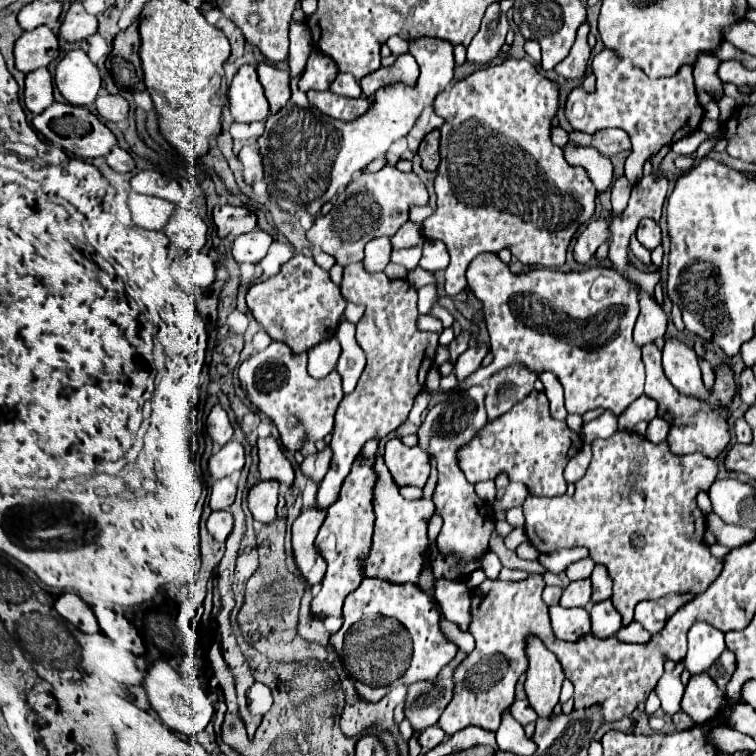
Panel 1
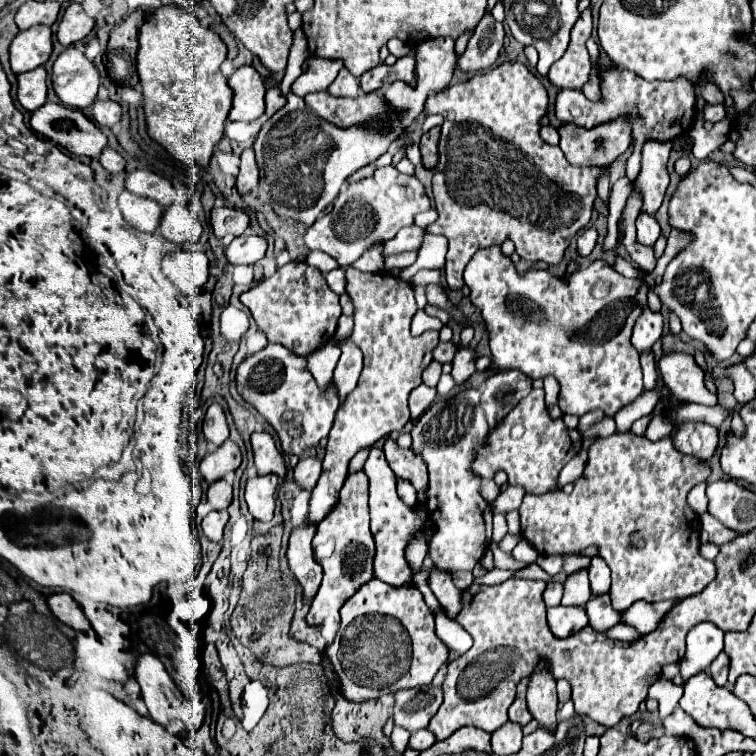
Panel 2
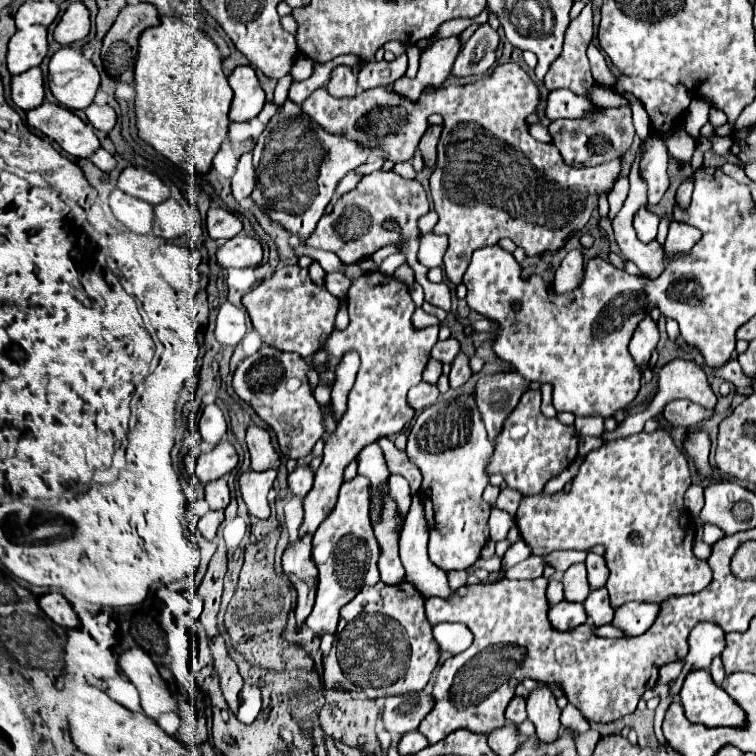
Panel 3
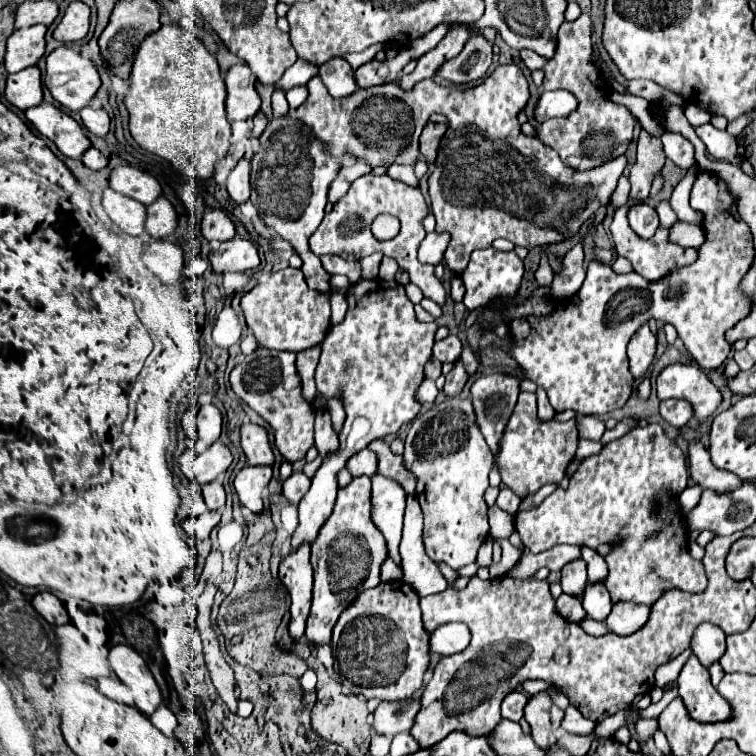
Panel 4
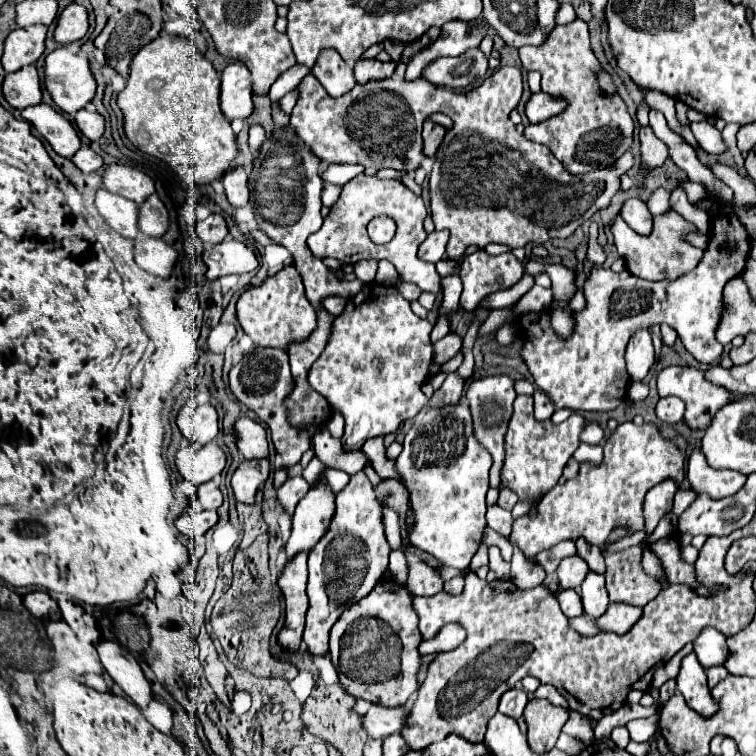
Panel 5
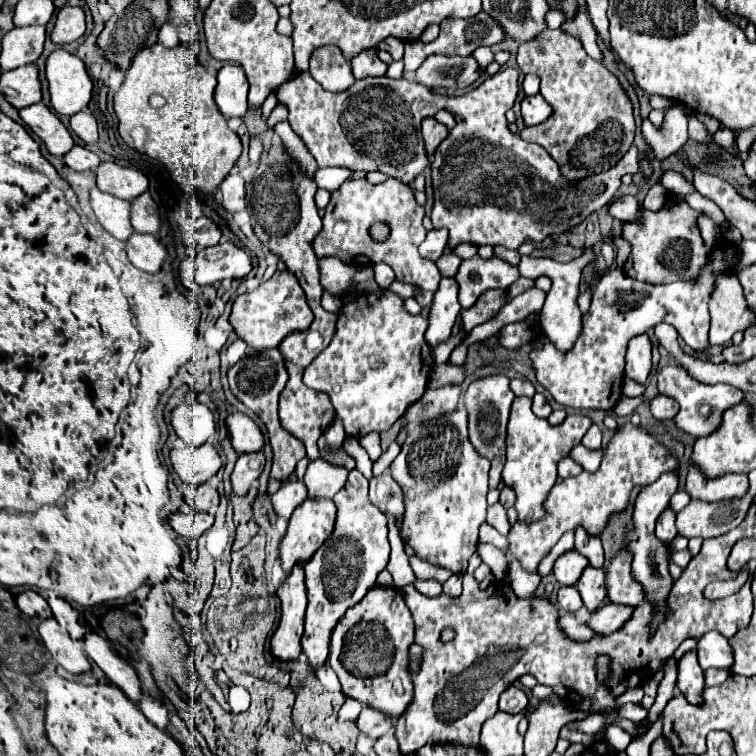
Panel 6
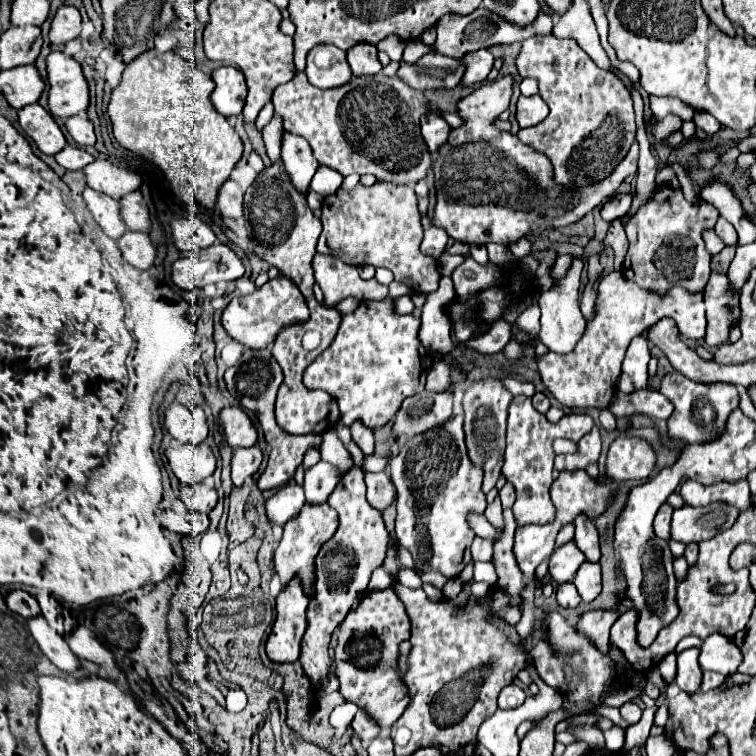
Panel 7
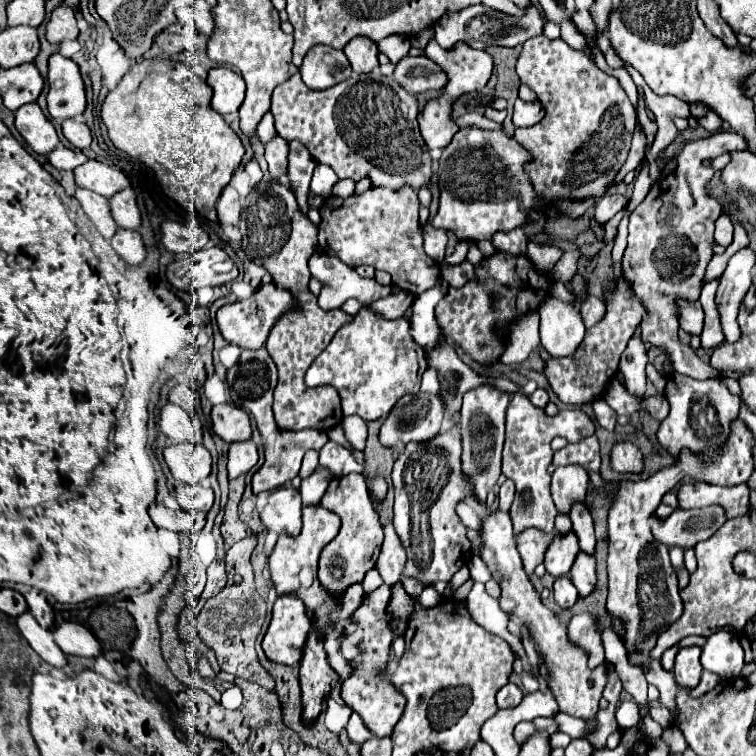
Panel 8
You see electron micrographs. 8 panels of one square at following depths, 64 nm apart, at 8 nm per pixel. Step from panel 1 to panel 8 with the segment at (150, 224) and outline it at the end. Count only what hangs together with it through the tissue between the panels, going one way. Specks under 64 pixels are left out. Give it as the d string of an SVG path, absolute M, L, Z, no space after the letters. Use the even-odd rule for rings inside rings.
M78 188L74 198L80 202L84 214L90 218L90 222L96 226L96 230L104 238L110 238L118 230L116 222L112 220L110 212L108 212L108 200L104 196L90 192L90 190L84 190L84 188Z

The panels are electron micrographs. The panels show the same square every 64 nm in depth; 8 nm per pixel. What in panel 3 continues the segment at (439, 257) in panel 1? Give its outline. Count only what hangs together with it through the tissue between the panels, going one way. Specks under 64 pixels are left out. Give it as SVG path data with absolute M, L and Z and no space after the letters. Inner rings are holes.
M434 232L420 236L420 250L418 250L418 262L426 268L442 266L444 252L448 248L448 236L438 236ZM403 264L397 268L393 277L400 280L400 282L404 282L404 284L406 284L408 287L411 287L415 282L414 272L410 266L408 266L408 264Z

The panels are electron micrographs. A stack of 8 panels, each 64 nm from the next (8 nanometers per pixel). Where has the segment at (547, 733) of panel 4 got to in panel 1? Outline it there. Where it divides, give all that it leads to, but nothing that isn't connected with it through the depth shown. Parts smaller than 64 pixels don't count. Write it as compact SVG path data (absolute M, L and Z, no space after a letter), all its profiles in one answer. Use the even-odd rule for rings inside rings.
M528 638L528 672L526 672L526 694L532 710L538 716L550 718L554 706L558 704L560 686L564 674L560 672L560 662L556 656L542 646L538 638Z

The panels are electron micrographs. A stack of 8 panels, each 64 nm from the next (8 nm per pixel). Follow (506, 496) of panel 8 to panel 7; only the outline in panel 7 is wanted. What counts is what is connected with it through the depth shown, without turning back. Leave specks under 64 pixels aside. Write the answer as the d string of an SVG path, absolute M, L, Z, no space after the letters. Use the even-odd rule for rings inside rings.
M506 482L502 486L500 500L502 500L502 508L512 508L512 504L514 504L514 486L510 482Z

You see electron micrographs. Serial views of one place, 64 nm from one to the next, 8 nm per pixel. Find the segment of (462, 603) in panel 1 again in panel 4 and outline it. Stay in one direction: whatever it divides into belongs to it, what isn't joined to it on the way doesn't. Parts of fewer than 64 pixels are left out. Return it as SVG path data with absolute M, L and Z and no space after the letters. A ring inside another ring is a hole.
M414 494L408 496L408 518L404 518L400 556L402 556L402 580L408 582L418 596L430 596L446 590L448 582L440 574L438 566L426 556L424 544L420 540L422 532L422 512L416 504Z

